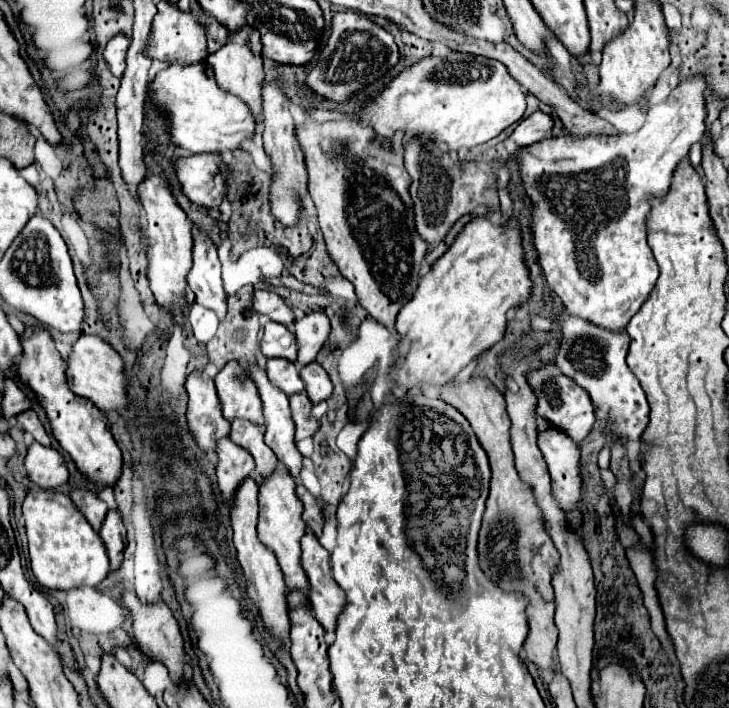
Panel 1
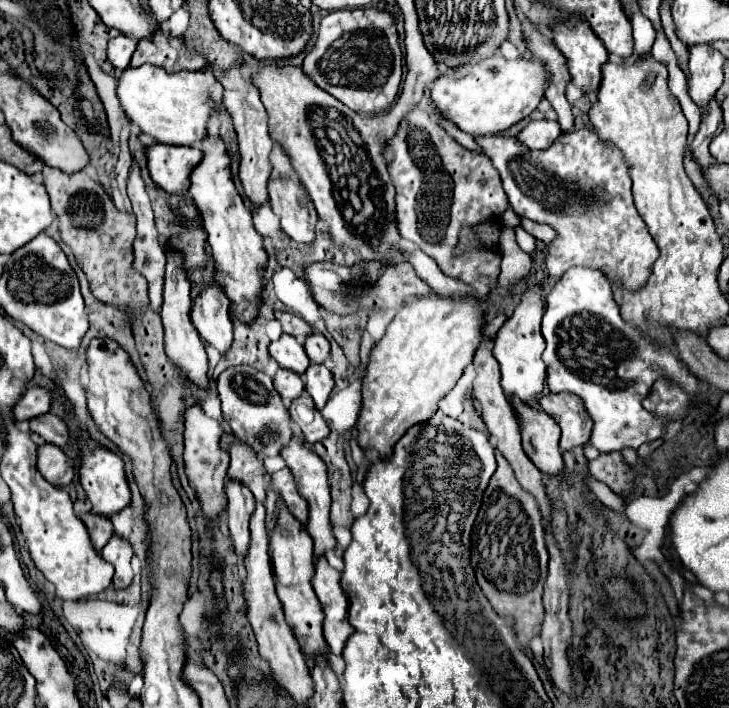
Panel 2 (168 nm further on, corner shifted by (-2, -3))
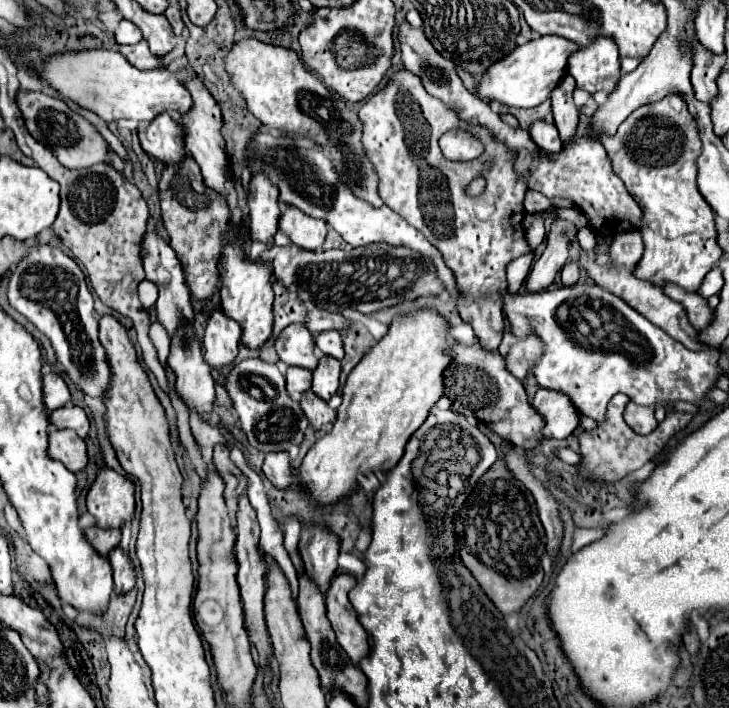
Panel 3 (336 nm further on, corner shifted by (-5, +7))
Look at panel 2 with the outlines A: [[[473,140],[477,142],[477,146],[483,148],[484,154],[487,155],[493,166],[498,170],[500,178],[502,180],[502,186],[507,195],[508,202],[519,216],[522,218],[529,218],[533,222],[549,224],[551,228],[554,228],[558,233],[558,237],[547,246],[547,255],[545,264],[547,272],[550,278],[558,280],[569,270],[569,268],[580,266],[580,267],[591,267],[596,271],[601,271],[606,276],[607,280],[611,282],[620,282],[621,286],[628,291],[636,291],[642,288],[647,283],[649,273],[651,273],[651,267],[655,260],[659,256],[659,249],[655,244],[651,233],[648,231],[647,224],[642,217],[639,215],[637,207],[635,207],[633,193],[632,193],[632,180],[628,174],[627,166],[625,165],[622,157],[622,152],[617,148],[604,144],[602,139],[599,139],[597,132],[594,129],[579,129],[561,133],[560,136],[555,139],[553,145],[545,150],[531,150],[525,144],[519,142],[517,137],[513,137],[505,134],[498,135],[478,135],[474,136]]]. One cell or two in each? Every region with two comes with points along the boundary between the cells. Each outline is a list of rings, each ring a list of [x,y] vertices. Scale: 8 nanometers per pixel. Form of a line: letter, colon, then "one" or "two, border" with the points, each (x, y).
A: one

